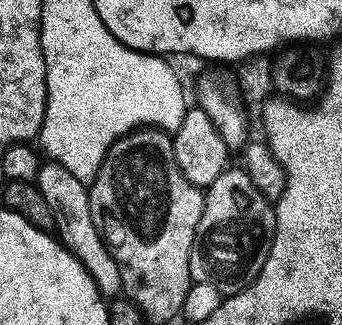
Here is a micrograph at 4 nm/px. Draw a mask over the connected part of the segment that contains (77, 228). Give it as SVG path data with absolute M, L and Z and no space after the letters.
M50 161L40 166L35 183L42 196L45 197L50 211L54 214L56 232L60 242L85 265L87 272L93 277L95 284L98 285L100 294L120 294L123 290L120 269L111 255L109 246L93 224L88 186L64 167Z

